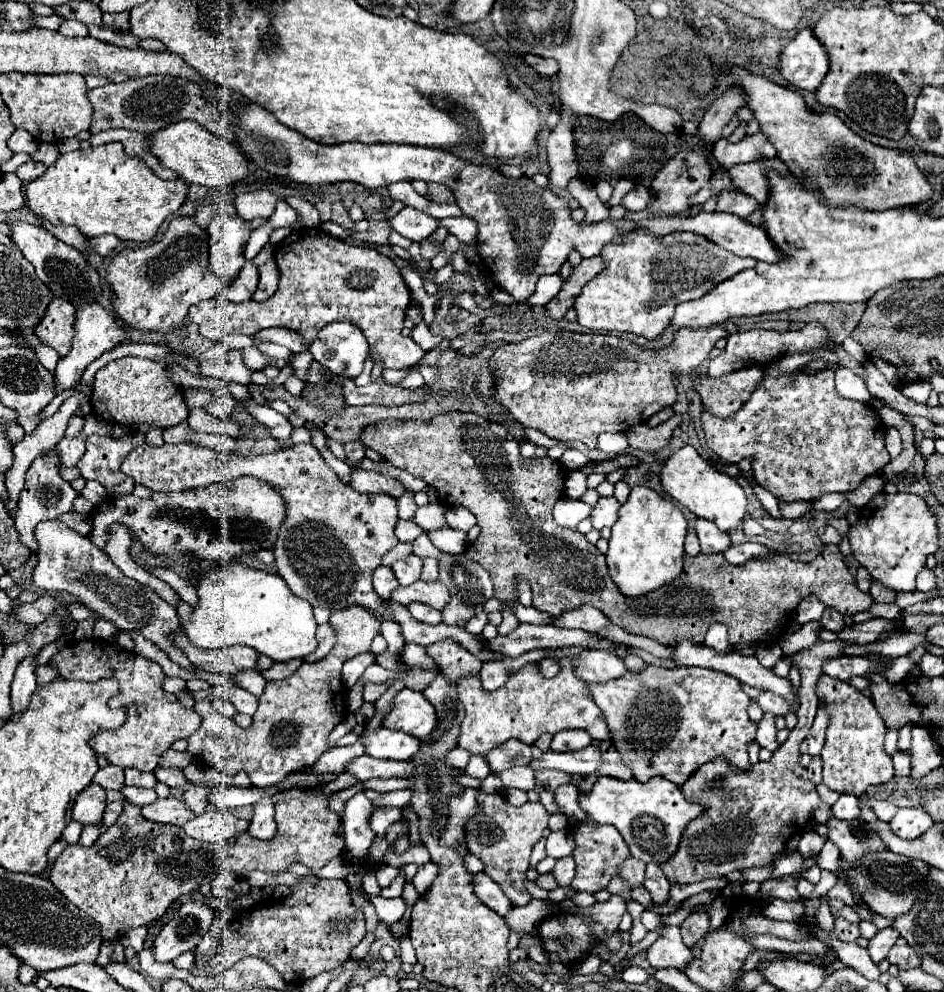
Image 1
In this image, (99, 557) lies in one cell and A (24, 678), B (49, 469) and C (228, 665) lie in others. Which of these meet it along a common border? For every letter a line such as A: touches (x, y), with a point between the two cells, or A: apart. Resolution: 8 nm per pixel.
A: apart
B: touches (34, 532)
C: touches (180, 649)

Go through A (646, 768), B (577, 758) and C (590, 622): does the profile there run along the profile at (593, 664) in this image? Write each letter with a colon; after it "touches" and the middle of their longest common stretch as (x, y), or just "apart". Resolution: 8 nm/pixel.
A: touches (610, 680)
B: apart
C: apart

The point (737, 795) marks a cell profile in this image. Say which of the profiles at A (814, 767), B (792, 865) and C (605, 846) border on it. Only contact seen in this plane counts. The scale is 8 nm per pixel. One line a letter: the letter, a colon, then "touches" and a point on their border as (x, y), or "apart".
A: touches (809, 778)
B: touches (777, 856)
C: apart

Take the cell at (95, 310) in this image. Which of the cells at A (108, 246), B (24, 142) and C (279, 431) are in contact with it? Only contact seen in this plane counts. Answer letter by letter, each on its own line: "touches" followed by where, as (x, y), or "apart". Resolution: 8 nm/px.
A: apart
B: apart
C: apart

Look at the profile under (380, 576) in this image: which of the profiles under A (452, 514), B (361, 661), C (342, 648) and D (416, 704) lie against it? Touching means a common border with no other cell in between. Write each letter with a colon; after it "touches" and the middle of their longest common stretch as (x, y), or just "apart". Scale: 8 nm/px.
A: apart
B: apart
C: apart
D: apart

